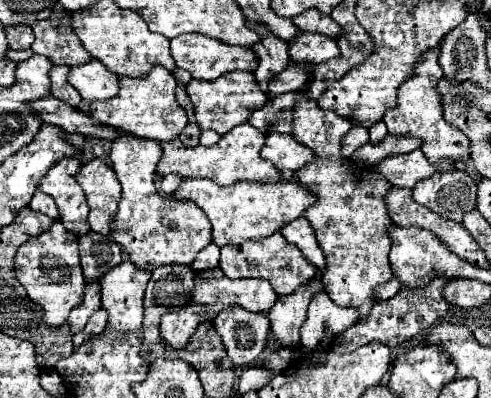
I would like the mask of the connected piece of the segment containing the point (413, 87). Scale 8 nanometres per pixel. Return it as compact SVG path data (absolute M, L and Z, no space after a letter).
M439 45L433 49L427 49L413 71L413 77L399 85L397 89L397 105L389 109L383 117L383 123L387 125L391 135L405 135L405 137L419 137L423 139L423 153L429 157L431 163L441 159L453 159L453 161L467 161L469 159L469 141L463 131L451 127L443 119L443 107L441 107L441 95L437 93L437 81L443 77L443 71L437 63L439 57Z

